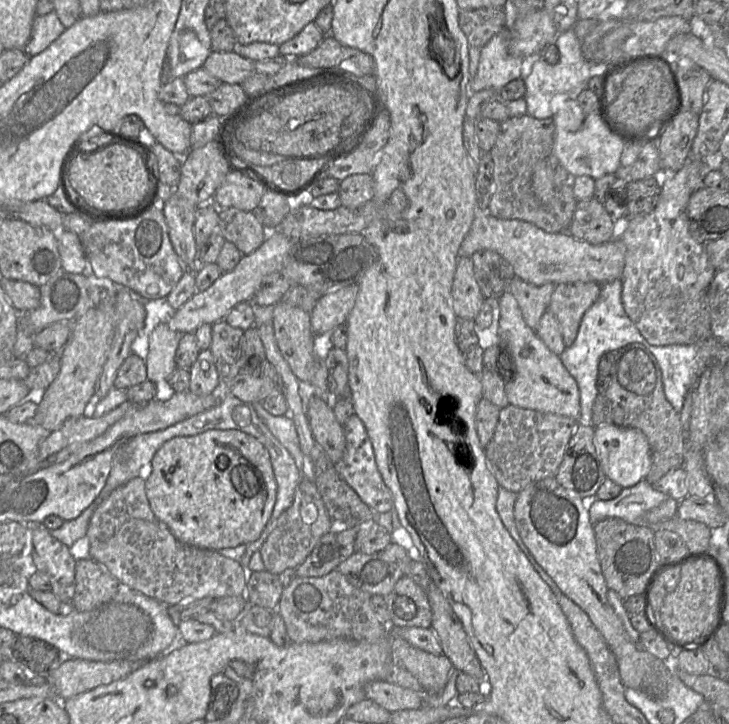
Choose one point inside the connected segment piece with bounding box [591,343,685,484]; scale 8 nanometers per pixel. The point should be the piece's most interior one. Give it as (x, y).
(630, 393)

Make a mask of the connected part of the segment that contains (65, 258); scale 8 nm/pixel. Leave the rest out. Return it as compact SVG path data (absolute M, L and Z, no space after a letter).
M67 230L52 232L58 241L63 270L75 274L87 273L86 256L79 236Z

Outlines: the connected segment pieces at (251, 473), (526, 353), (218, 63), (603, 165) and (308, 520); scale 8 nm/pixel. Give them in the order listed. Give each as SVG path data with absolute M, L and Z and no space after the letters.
M212 429L166 441L152 458L145 491L155 517L178 541L218 551L248 545L260 537L275 506L277 484L269 453L261 442L240 430Z
M509 291L502 294L499 302L499 343L502 349L509 353L512 360L512 373L505 381L505 393L509 404L580 419L579 388L560 357L550 351L537 336L536 330L525 323L518 302Z
M236 51L211 52L202 68L222 83L231 85L240 85L256 73L255 61L240 56Z
M567 99L552 119L555 133L551 155L573 177L590 176L595 180L618 171L625 143L606 129L595 112L586 113L576 100Z
M303 476L295 490L292 504L279 516L275 528L259 550L265 569L279 575L285 569L297 568L312 552L320 538L332 530L334 522L327 513L314 481Z

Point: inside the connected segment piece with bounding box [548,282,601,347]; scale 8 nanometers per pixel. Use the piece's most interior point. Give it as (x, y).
(569, 301)

